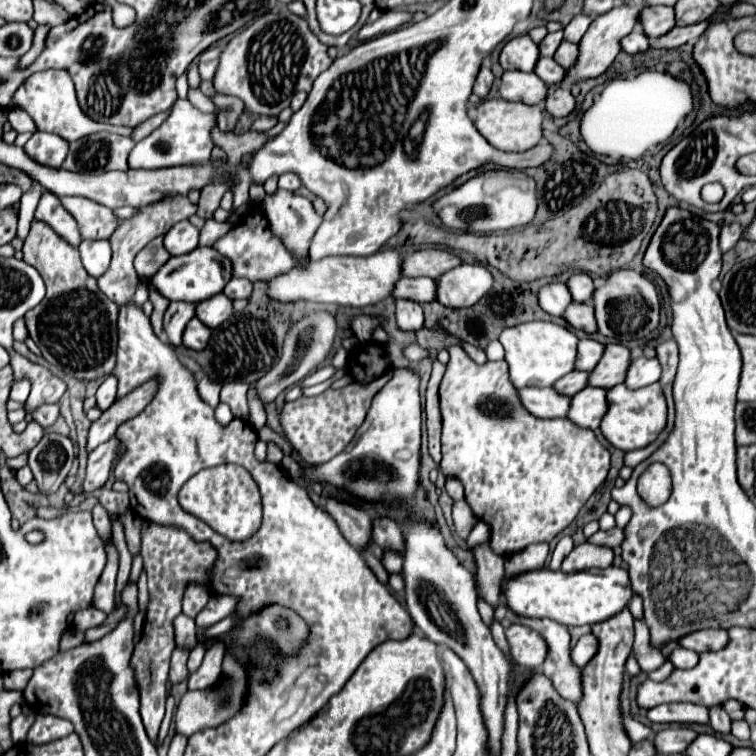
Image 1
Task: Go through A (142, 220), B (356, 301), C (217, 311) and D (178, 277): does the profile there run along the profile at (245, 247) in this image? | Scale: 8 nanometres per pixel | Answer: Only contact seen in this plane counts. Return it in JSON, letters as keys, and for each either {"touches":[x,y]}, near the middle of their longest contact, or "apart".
{"A":"apart","B":{"touches":[281,273]},"C":"apart","D":{"touches":[225,257]}}

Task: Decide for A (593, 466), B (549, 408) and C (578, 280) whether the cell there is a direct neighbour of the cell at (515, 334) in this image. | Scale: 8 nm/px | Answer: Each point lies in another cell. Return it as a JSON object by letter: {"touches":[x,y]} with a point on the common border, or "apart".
{"A":{"touches":[509,374]},"B":{"touches":[535,387]},"C":"apart"}

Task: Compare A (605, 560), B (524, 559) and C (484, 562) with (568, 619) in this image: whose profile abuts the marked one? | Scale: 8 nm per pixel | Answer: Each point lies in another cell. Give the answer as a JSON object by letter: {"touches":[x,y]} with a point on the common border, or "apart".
{"A":{"touches":[585,569]},"B":{"touches":[525,571]},"C":{"touches":[499,588]}}

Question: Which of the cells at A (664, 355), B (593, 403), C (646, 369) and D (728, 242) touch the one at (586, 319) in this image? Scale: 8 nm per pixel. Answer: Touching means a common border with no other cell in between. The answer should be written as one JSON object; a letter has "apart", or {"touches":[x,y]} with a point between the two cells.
{"A":"apart","B":"apart","C":"apart","D":"apart"}

